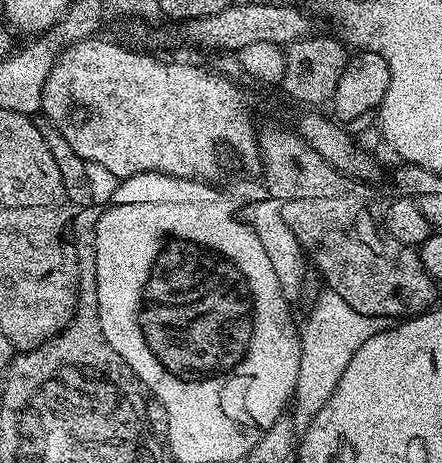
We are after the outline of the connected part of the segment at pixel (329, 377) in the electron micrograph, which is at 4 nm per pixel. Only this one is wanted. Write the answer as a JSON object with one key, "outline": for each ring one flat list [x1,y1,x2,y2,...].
{"outline":[[323,289,315,299,307,320,301,323,299,344,301,345,301,369,297,369,297,385,293,396,293,418,296,432,302,433,325,409,325,401,333,397,333,389,337,389,337,381,341,381,341,373,353,361,353,353,369,341,377,332,383,330,384,320,369,317,365,313,357,313,353,305,349,305,338,293]]}

